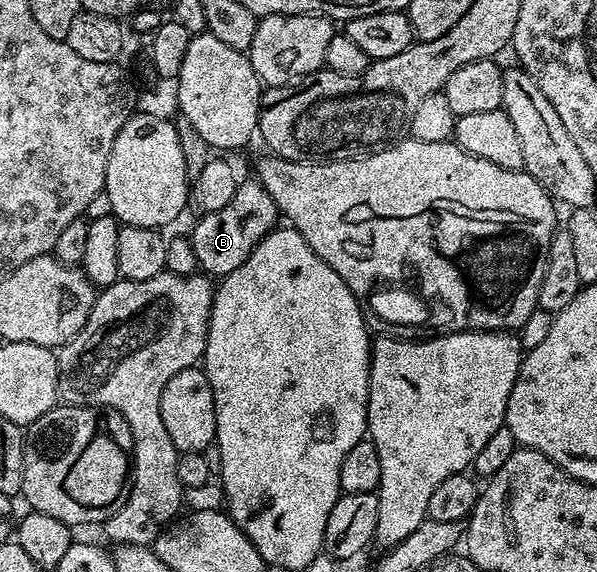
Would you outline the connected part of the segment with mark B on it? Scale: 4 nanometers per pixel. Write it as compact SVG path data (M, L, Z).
M258 180L241 181L237 185L234 196L230 196L230 204L214 214L200 216L196 227L190 231L196 265L205 275L223 276L234 272L252 254L261 240L271 230L277 229L278 211L270 192Z

